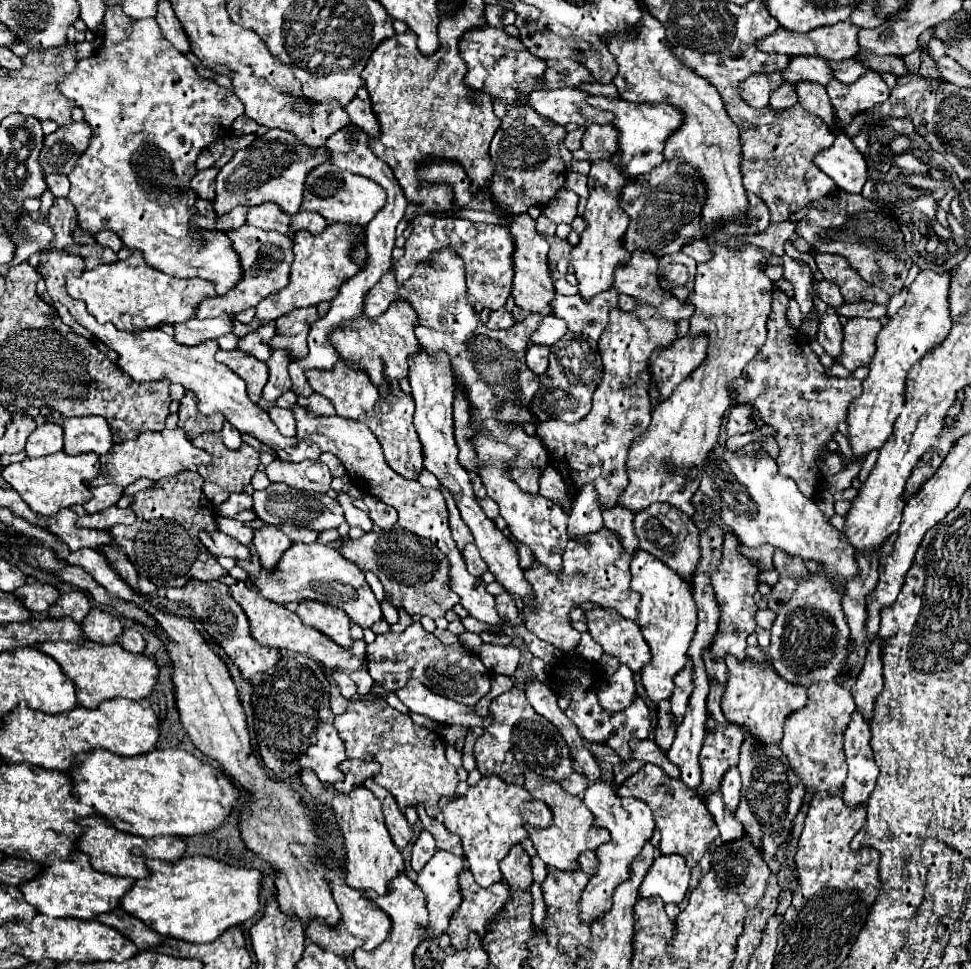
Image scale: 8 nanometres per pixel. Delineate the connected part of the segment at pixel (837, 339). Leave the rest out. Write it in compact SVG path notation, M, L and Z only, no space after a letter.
M827 308L823 316L819 316L819 332L817 342L823 346L823 350L835 360L841 356L841 344L843 344L843 326L835 314L835 308Z

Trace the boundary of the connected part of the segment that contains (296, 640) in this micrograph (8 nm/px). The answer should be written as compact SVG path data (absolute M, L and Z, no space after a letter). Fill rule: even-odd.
M245 582L233 584L231 586L231 596L237 600L237 604L247 614L247 618L251 622L251 634L261 644L275 646L279 650L289 650L289 652L297 652L297 654L309 656L315 662L319 662L321 666L331 668L331 670L347 670L347 672L353 672L353 670L363 668L363 658L365 658L365 642L363 640L355 640L353 646L347 648L347 650L341 648L341 646L335 646L335 642L331 642L325 634L321 634L315 628L305 626L295 612L287 610L285 606L279 606L275 602L265 600L257 590L247 588Z

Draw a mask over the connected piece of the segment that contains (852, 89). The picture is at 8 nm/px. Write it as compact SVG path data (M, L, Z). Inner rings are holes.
M873 70L863 74L863 78L851 86L843 86L841 82L831 80L827 84L827 94L835 110L835 134L843 132L857 114L889 100L887 84Z

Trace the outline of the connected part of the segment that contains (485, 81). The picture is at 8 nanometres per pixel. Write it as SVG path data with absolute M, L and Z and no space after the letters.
M479 26L467 30L459 40L459 56L467 64L465 84L473 92L485 92L491 98L501 98L509 104L519 104L533 90L543 90L541 78L547 70L547 62L535 58L519 38L509 36L503 28Z

